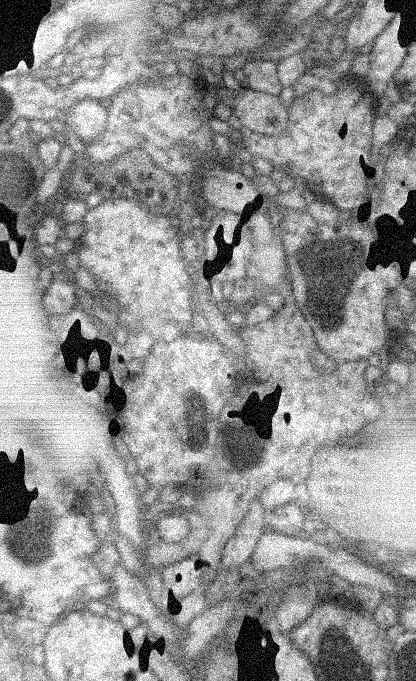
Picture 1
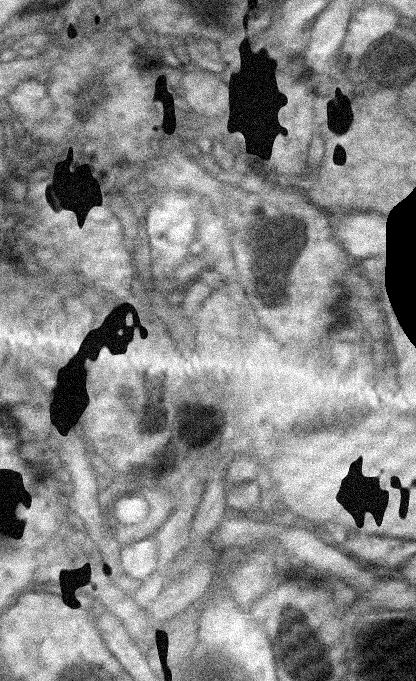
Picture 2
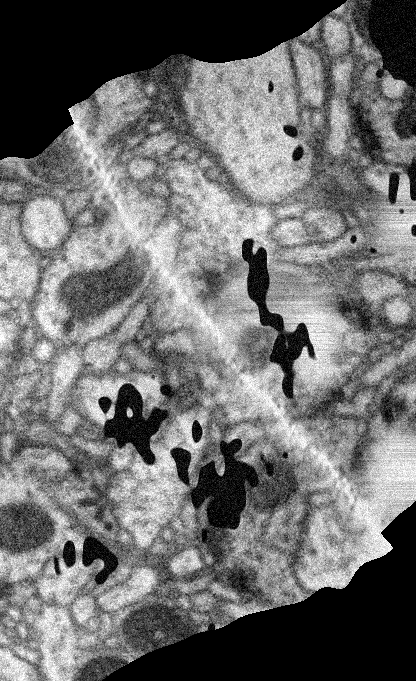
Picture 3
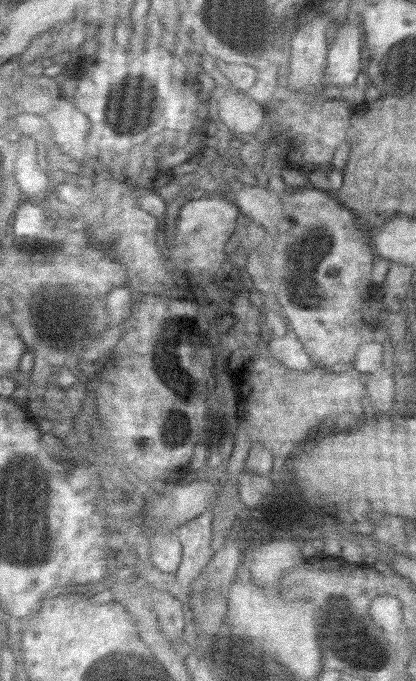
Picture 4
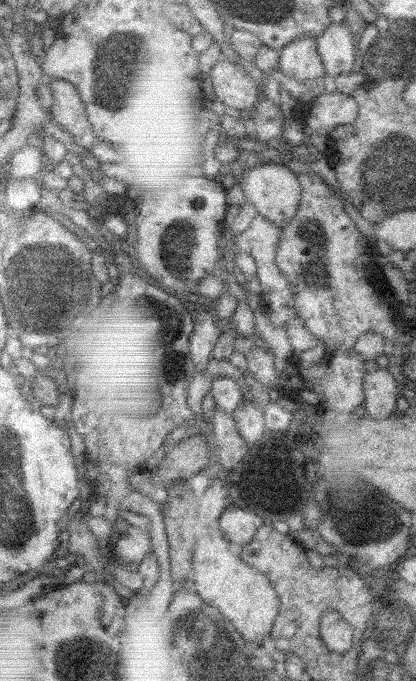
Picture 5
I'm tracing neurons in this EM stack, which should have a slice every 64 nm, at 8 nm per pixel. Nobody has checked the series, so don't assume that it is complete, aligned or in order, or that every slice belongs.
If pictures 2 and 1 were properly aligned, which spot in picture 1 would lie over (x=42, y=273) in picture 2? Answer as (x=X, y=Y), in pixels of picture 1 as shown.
(x=101, y=295)

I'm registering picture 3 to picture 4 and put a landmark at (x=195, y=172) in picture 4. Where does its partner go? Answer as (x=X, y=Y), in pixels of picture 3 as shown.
(x=61, y=433)

